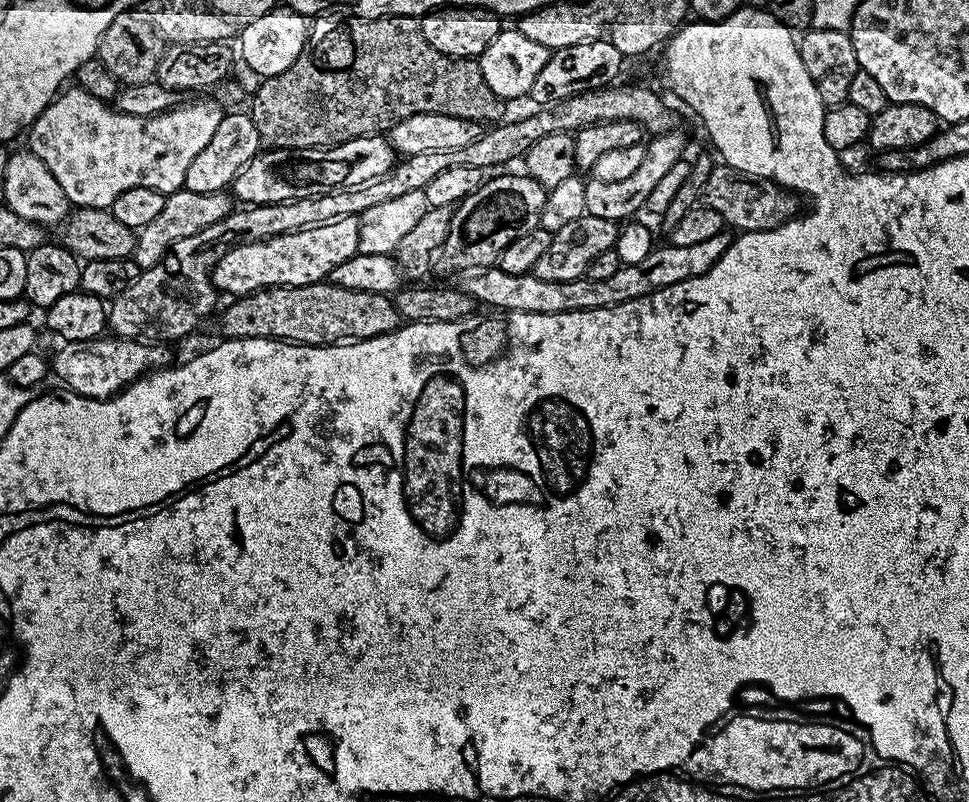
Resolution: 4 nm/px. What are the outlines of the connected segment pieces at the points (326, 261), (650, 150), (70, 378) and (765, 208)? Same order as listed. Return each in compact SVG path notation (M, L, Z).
M351 216L331 220L329 224L319 224L317 228L303 228L258 242L239 244L231 248L214 266L212 284L217 293L224 295L225 292L228 298L239 298L263 288L289 288L327 281L334 266L342 266L346 258L358 252L359 229L359 219Z
M679 130L663 132L660 136L652 136L647 141L644 157L638 170L630 174L630 178L625 178L619 182L598 182L589 179L586 183L586 213L594 218L606 218L617 222L627 221L635 217L639 208L643 209L648 203L654 186L664 175L670 171L670 166L678 163L684 153L684 136Z
M97 338L94 340L73 340L61 343L56 357L51 357L50 372L64 383L69 392L77 392L91 400L108 400L123 392L141 376L158 368L167 368L173 363L172 356L160 342L126 340L123 338Z
M727 166L713 167L710 178L706 178L706 186L702 189L702 200L707 207L722 214L729 229L736 228L735 230L740 232L765 232L782 226L797 215L797 197L787 188L775 184L773 180L746 174L742 170L734 170Z

